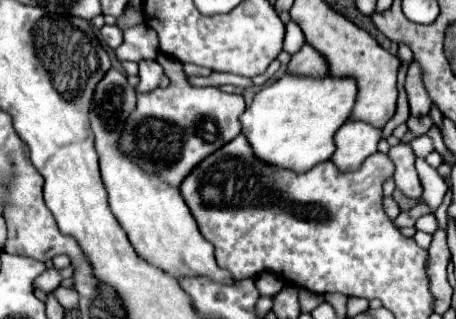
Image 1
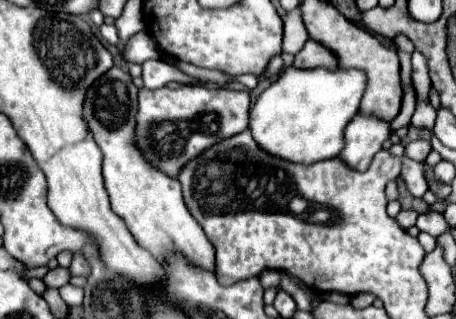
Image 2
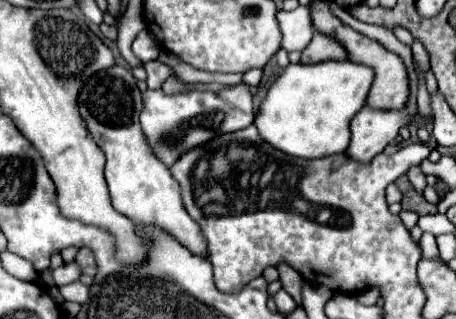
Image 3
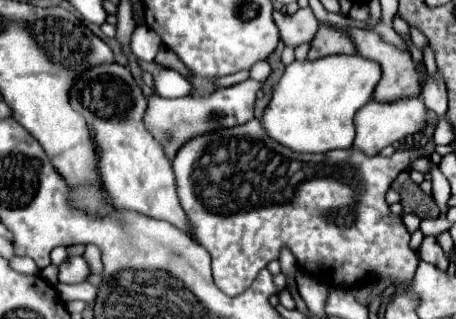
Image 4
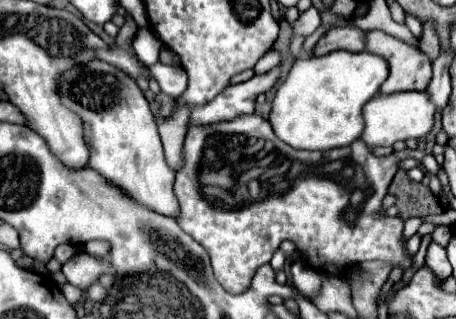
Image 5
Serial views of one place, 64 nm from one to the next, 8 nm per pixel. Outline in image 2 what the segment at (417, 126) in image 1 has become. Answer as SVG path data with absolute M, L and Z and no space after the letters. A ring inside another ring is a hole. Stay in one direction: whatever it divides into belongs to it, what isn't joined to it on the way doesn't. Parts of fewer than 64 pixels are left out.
M430 102L416 106L416 112L412 116L412 126L432 126L436 120L436 110L430 106Z

